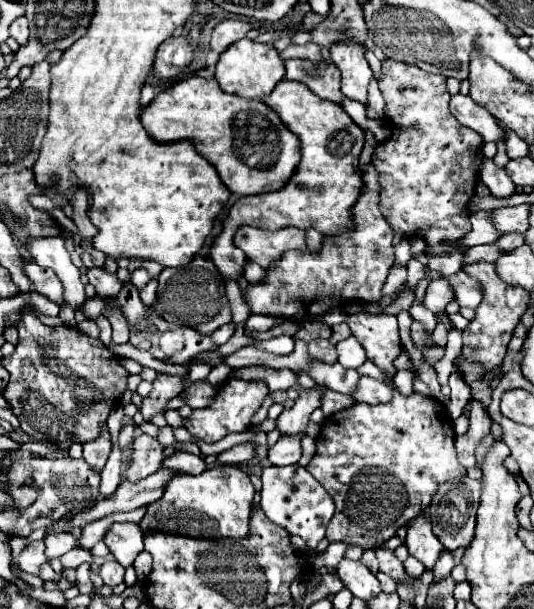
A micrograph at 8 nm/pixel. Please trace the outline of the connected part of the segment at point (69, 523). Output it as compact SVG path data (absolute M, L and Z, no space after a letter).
M163 468L163 470L151 474L151 476L143 478L143 480L137 480L137 482L123 480L123 482L119 484L119 488L117 488L109 498L101 498L101 500L95 502L91 508L87 508L87 510L83 510L83 512L79 512L79 514L73 514L73 516L69 516L69 518L59 518L57 522L53 522L53 524L47 528L45 538L47 538L49 534L71 532L73 528L85 528L87 524L91 524L91 522L95 522L95 520L101 520L101 518L105 518L105 516L109 516L109 514L113 514L113 512L131 512L131 510L135 510L135 508L145 506L147 502L155 502L155 498L159 498L159 494L163 494L163 482L167 482L167 478L171 478L171 474L175 474L175 472Z

